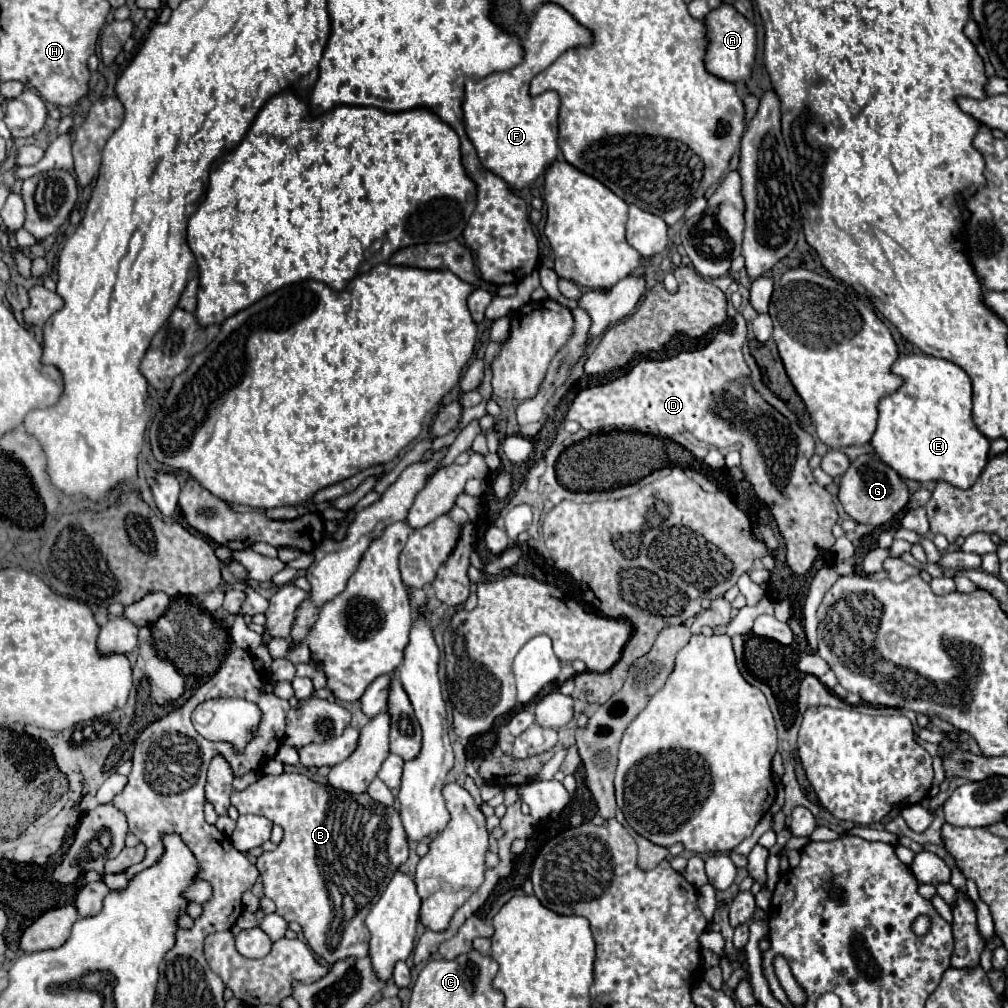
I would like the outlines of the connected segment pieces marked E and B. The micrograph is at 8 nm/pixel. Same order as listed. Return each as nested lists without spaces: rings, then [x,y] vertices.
[[[917,353],[901,355],[893,363],[891,373],[899,375],[903,379],[903,385],[895,393],[885,395],[879,401],[877,429],[871,437],[873,451],[879,455],[879,459],[883,459],[883,463],[895,469],[903,479],[913,479],[919,483],[943,479],[959,489],[971,487],[975,479],[981,475],[983,467],[987,465],[989,439],[979,433],[971,417],[971,379],[969,375],[951,361],[937,359],[931,355],[917,355]]]
[[[283,773],[279,777],[275,775],[263,775],[259,781],[255,781],[253,785],[249,785],[245,791],[241,793],[233,793],[231,795],[231,805],[239,811],[239,813],[253,813],[253,815],[263,815],[267,819],[271,819],[273,823],[281,825],[285,835],[283,835],[283,841],[277,845],[275,851],[269,851],[269,853],[261,853],[257,857],[257,869],[261,873],[261,879],[263,879],[263,893],[265,897],[269,897],[273,903],[275,903],[275,913],[281,915],[287,923],[291,921],[297,921],[301,927],[303,927],[303,935],[307,939],[307,945],[315,951],[315,955],[319,955],[321,959],[325,959],[329,965],[337,963],[337,961],[343,961],[347,957],[367,957],[369,955],[369,931],[365,927],[365,917],[367,917],[367,911],[381,899],[387,883],[391,881],[391,875],[407,861],[409,857],[409,843],[407,843],[407,835],[405,835],[405,829],[403,829],[403,823],[401,823],[401,817],[399,817],[399,811],[395,807],[387,807],[387,805],[381,805],[377,801],[373,801],[369,797],[369,793],[359,793],[359,795],[351,795],[347,791],[339,791],[327,783],[317,783],[317,781],[311,781],[307,775],[301,775],[301,773]]]

